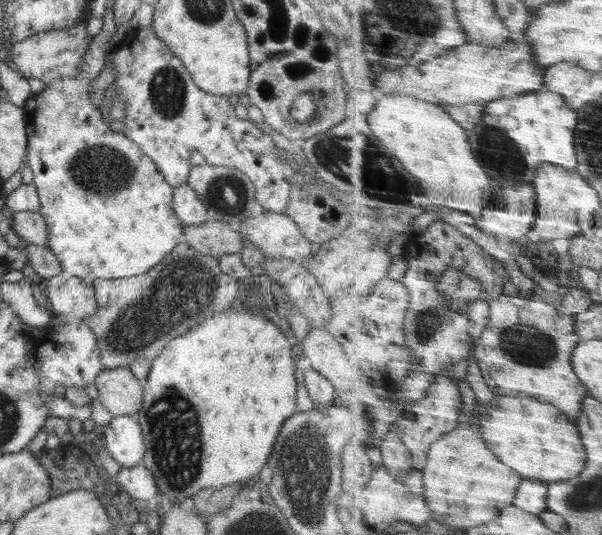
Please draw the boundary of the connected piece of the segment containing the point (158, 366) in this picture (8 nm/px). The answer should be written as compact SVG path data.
M240 301L221 314L205 319L197 327L189 329L185 335L181 335L177 339L171 339L165 345L165 349L161 351L161 355L150 361L149 374L147 374L145 381L141 382L144 393L143 404L141 410L134 417L141 424L141 433L144 437L143 440L145 440L145 449L147 449L147 453L143 457L143 463L153 473L161 493L173 503L190 502L191 497L201 489L224 488L237 483L245 485L256 479L261 469L267 463L267 457L273 450L273 443L277 440L277 433L281 430L283 421L287 417L292 417L295 413L298 413L297 398L295 398L297 382L295 381L296 362L293 362L293 357L296 355L294 342L291 339L287 339L284 332L265 314L262 314L259 310L256 313L250 311L250 308L252 307Z

